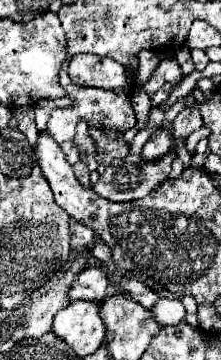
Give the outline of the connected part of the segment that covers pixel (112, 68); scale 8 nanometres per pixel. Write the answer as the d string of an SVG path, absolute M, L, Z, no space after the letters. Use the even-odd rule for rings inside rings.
M76 55L68 73L72 75L74 85L82 87L104 87L104 89L124 89L126 69L118 61L96 55Z

